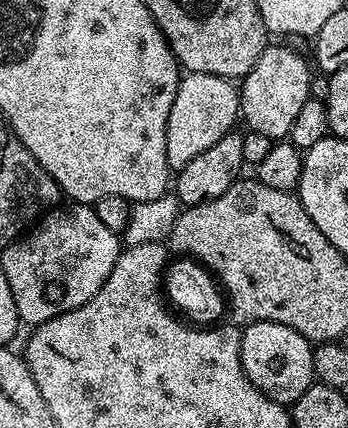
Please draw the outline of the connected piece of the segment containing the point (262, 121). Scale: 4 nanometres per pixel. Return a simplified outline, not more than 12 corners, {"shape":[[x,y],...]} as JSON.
{"shape":[[266,44],[239,85],[239,117],[288,138],[309,101],[311,71],[293,49]]}

